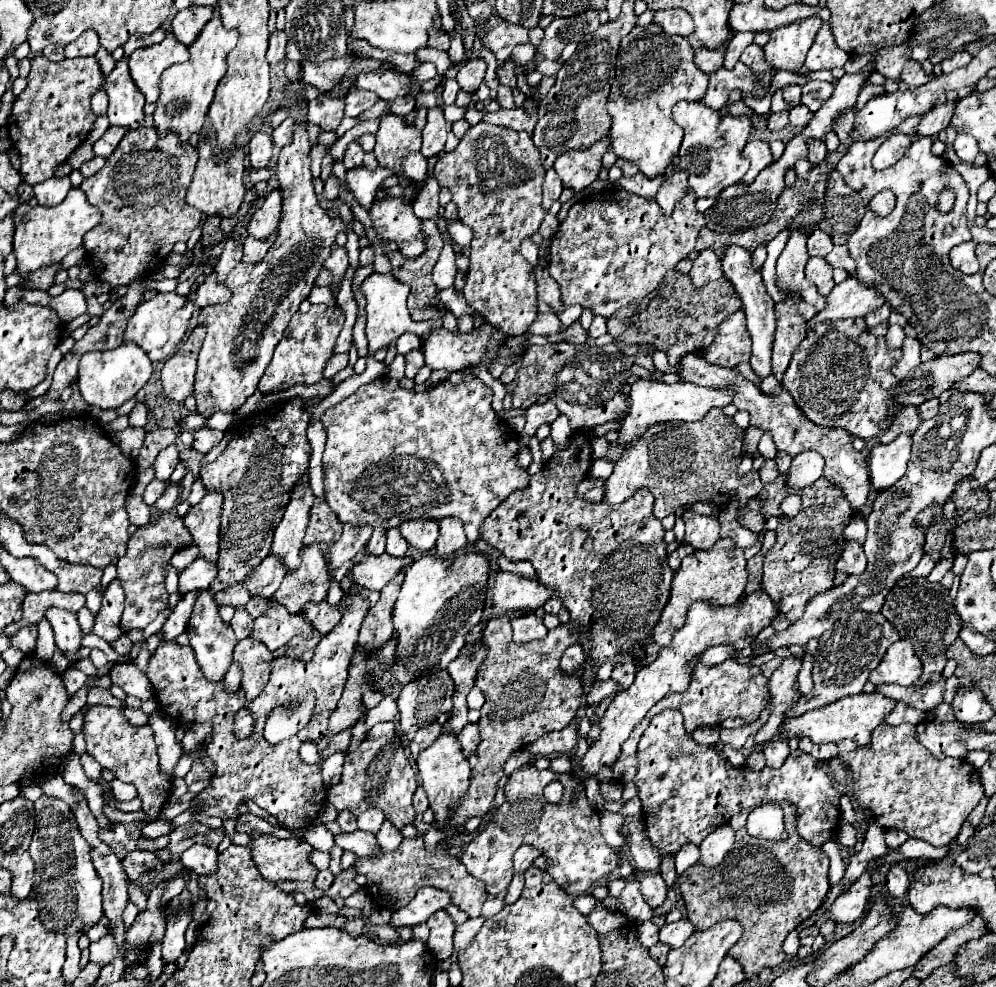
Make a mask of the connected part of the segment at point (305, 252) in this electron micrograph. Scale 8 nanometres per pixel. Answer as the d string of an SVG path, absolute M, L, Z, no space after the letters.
M296 122L294 142L284 146L278 156L276 176L284 196L284 216L280 220L280 232L274 246L268 250L262 262L238 264L226 278L226 286L232 290L228 304L218 308L204 308L200 312L200 324L206 326L206 338L198 354L198 370L194 382L194 396L198 412L210 416L216 410L236 412L246 398L258 390L258 382L264 376L272 360L272 352L294 312L302 300L308 298L316 272L320 272L330 246L346 224L340 218L330 218L318 204L310 174L310 140L306 122Z

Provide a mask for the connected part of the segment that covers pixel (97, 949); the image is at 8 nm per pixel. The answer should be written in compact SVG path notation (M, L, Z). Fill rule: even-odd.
M108 934L102 940L90 944L90 962L100 962L100 964L112 962L118 954L124 958L124 942L118 948L118 944L116 944L116 940L114 940L112 934Z

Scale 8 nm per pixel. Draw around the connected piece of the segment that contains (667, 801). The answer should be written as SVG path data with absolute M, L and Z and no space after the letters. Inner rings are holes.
M664 710L656 714L646 728L646 732L640 738L638 744L638 774L634 778L634 784L638 788L638 796L642 800L644 820L648 826L648 838L658 848L660 856L676 854L684 844L700 844L710 832L714 832L718 826L728 824L728 820L748 808L758 806L758 802L772 802L772 800L788 800L794 806L798 806L798 834L812 846L822 846L826 840L836 838L836 830L840 826L840 798L848 792L850 784L850 772L844 760L832 758L826 762L826 766L818 766L818 760L802 750L794 750L788 760L782 764L780 770L764 766L762 770L752 770L748 766L732 766L726 762L714 746L700 746L696 744L684 730L682 714L680 710Z

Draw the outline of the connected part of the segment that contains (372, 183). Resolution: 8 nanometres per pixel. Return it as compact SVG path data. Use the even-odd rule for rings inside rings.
M366 166L362 168L354 168L352 172L348 172L348 188L354 192L354 196L358 198L358 202L364 208L370 208L374 202L374 196L380 188L380 182L388 176L388 172L384 172L384 168L376 168L376 170L368 170Z

